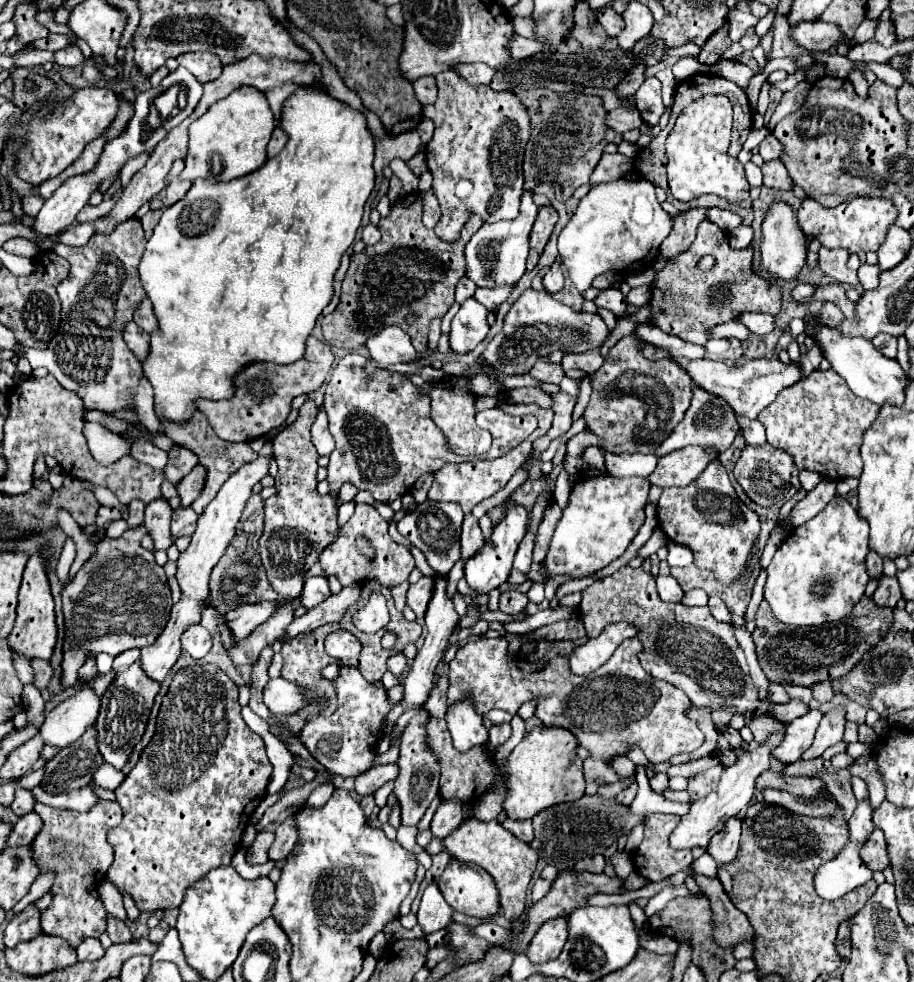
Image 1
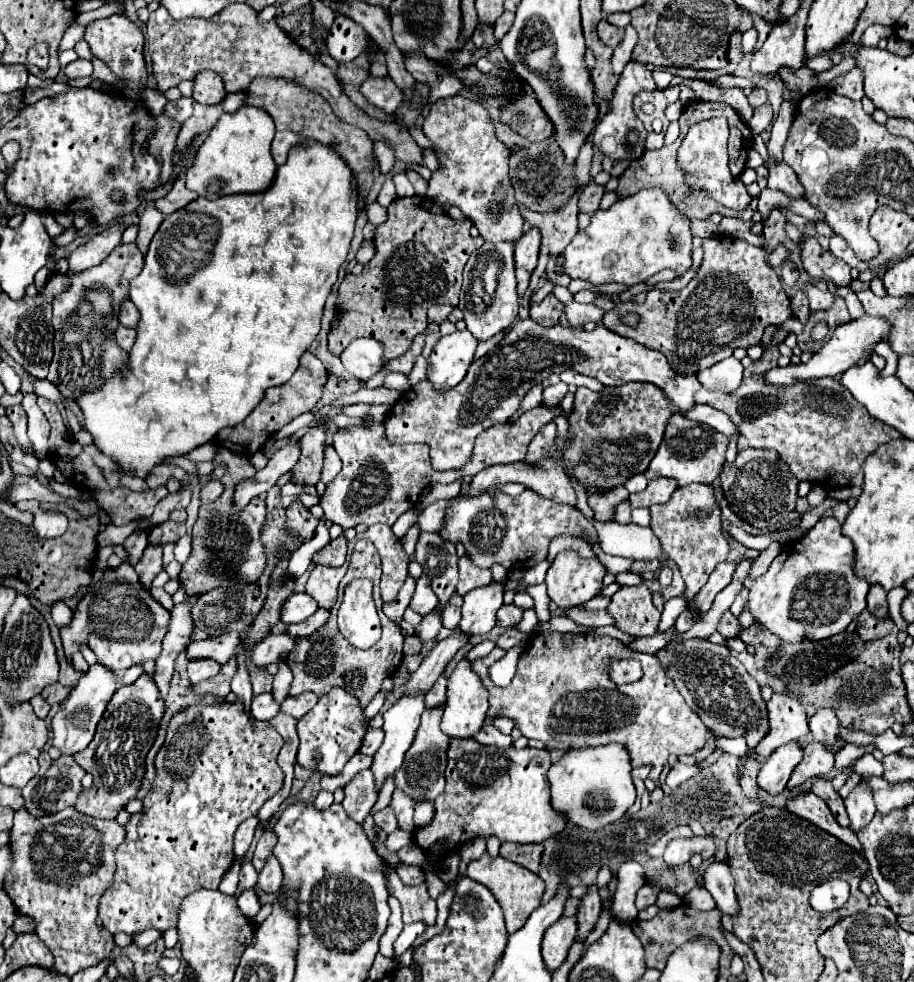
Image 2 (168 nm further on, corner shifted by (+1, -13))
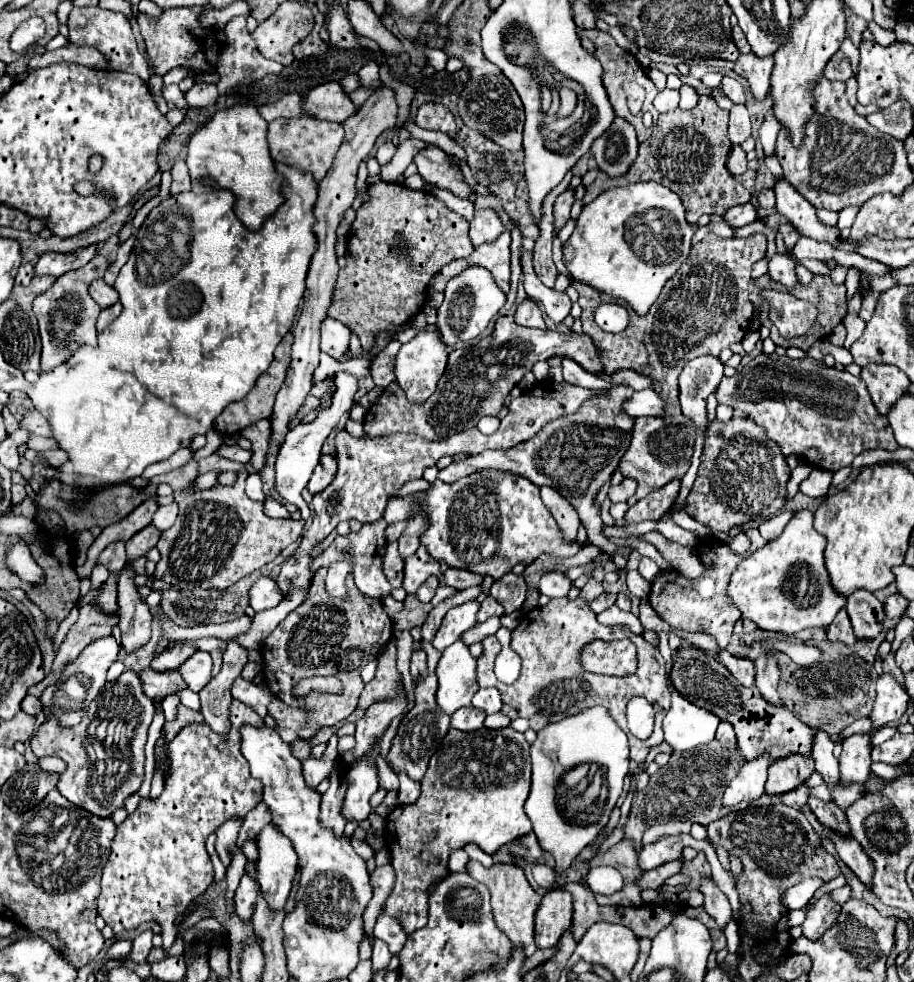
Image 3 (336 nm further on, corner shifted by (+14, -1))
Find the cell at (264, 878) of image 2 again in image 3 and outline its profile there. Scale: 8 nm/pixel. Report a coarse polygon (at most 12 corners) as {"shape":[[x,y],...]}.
{"shape":[[242,875],[234,901],[242,919],[250,919],[258,899],[258,883]]}

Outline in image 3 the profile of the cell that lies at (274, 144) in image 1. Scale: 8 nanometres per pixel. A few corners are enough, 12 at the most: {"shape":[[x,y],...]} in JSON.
{"shape":[[274,119],[274,161],[322,181],[344,139],[340,123]]}

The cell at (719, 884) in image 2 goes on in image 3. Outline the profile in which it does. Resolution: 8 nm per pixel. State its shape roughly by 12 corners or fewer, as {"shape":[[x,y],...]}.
{"shape":[[712,877],[700,879],[704,909],[724,925],[732,919],[728,897]]}

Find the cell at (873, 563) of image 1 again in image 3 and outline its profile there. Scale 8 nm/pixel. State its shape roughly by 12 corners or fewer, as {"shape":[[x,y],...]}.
{"shape":[[866,589],[848,597],[858,639],[874,639],[882,631],[884,605]]}

